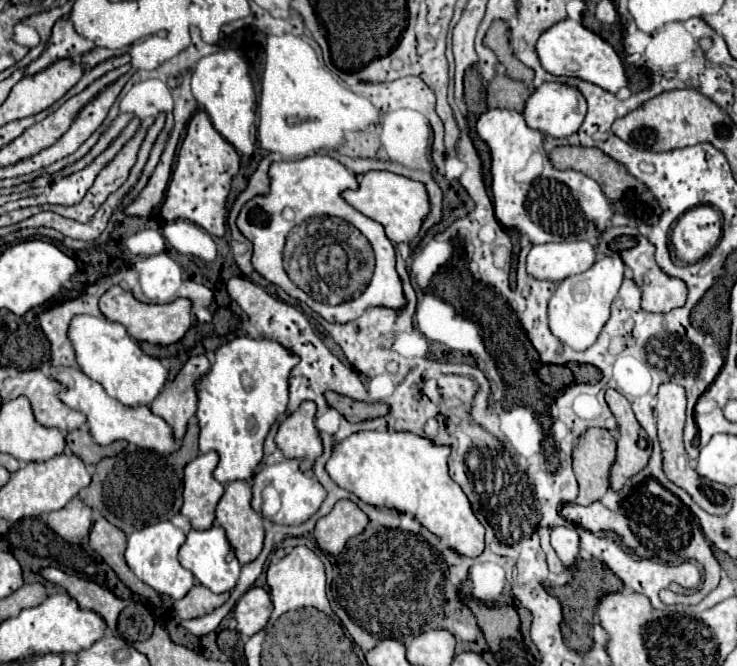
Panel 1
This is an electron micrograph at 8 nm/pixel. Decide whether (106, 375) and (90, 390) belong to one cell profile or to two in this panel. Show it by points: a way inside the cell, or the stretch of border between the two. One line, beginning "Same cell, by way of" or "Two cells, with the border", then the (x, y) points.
Two cells, with the border (77, 366), (90, 379), (100, 383), (104, 387), (104, 391), (110, 397), (118, 399), (120, 403), (130, 407), (149, 406)

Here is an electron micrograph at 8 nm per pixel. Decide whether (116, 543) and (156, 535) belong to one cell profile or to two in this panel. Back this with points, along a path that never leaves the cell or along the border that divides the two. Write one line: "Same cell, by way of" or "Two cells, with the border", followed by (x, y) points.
Two cells, with the border (127, 536), (124, 557), (128, 567), (130, 567), (140, 581), (152, 587), (163, 598)

